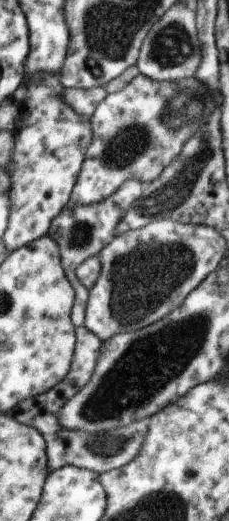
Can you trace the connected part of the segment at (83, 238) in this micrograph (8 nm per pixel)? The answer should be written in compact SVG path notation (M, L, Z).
M130 179L116 193L106 197L104 201L94 203L94 205L82 205L76 209L66 207L52 221L52 230L47 236L56 241L59 246L64 274L75 292L75 301L71 310L71 321L75 327L84 326L85 310L89 297L89 290L81 285L81 281L76 275L77 269L86 259L98 256L100 251L114 239L114 236L117 235L114 231L118 229L126 210L133 207L141 199L143 187L144 185L138 179Z

